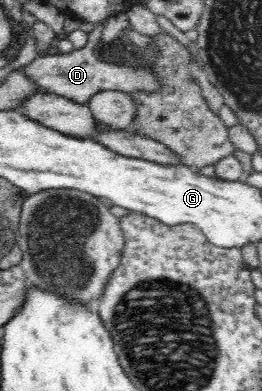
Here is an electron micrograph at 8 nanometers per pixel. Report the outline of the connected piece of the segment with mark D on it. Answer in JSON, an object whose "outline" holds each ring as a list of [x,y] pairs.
{"outline":[[[104,24],[96,25],[95,30],[87,35],[88,42],[79,50],[63,53],[38,55],[32,64],[25,66],[27,76],[35,80],[42,91],[86,105],[97,92],[115,90],[127,93],[157,93],[163,84],[146,67],[126,66],[123,64],[101,62],[94,56],[94,46],[101,40]]]}

